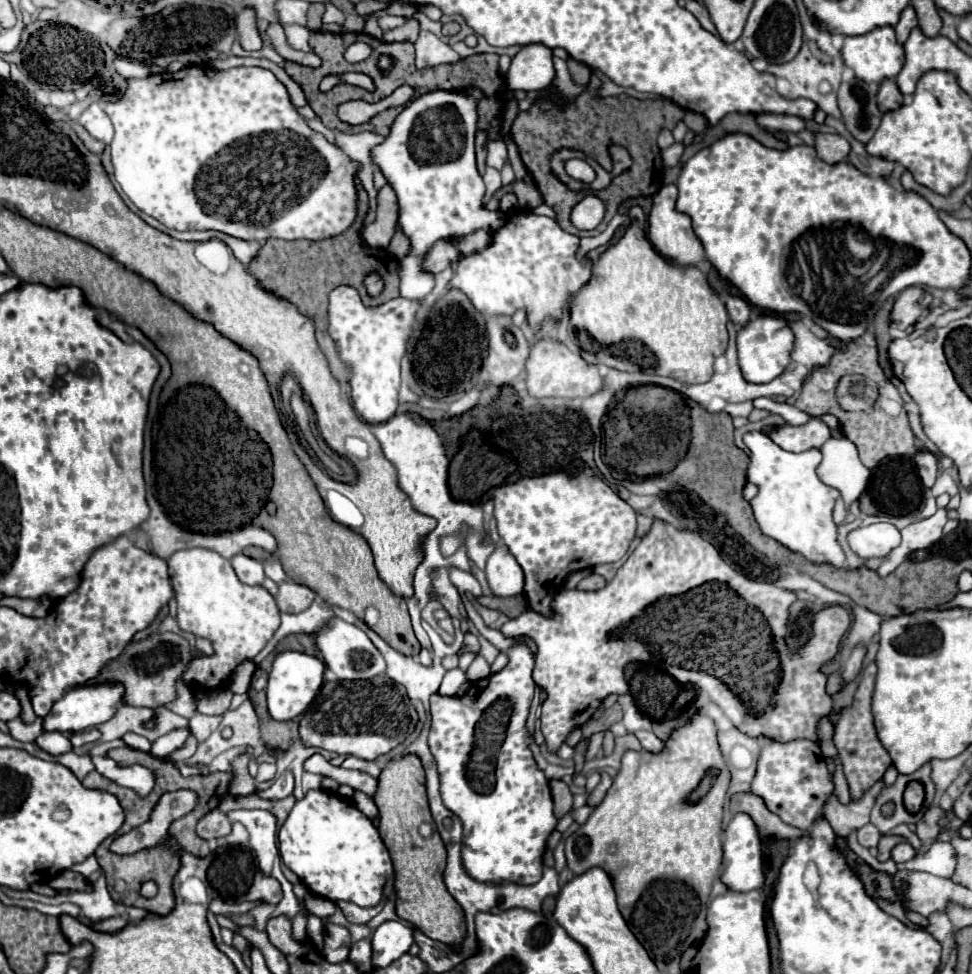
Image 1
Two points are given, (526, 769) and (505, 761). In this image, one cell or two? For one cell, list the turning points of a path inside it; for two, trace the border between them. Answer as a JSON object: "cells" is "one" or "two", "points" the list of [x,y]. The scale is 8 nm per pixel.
{"cells":"one","points":[[518,769]]}

